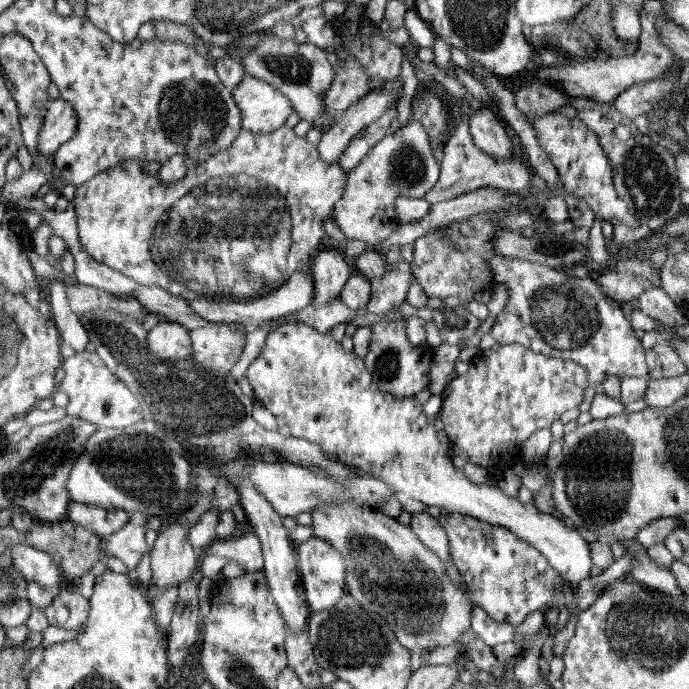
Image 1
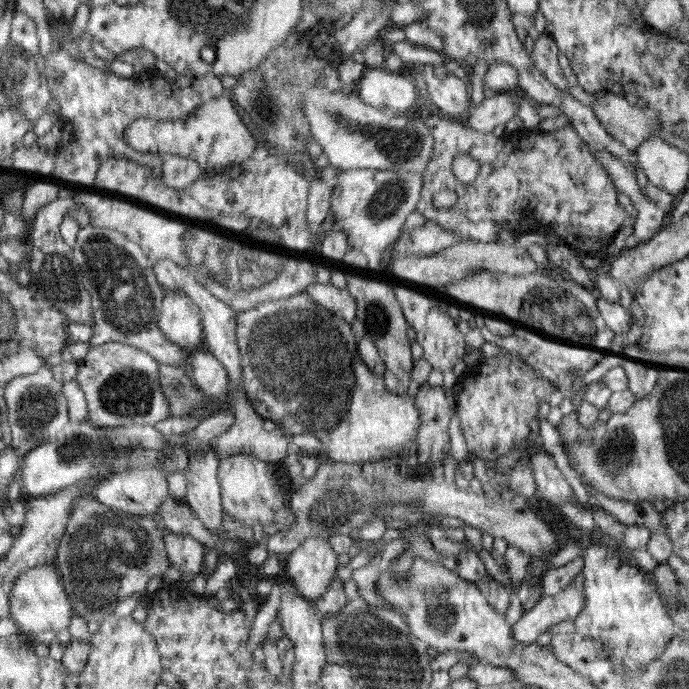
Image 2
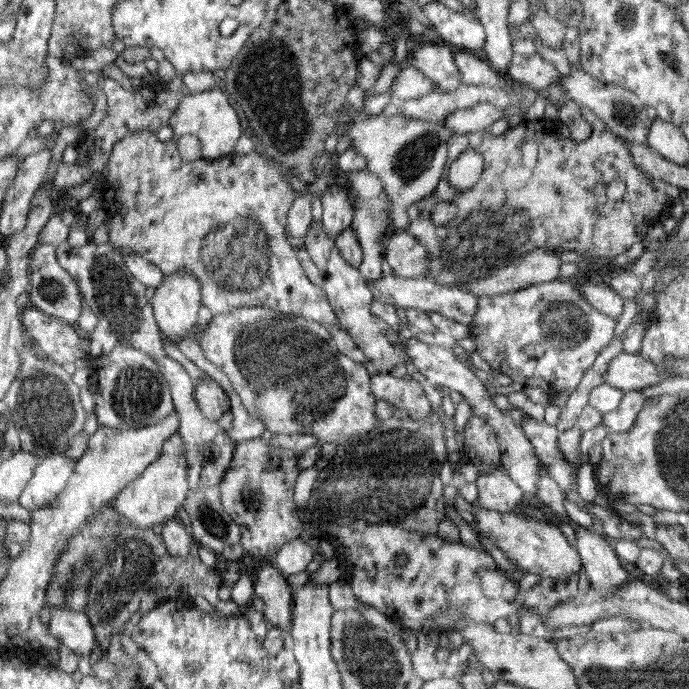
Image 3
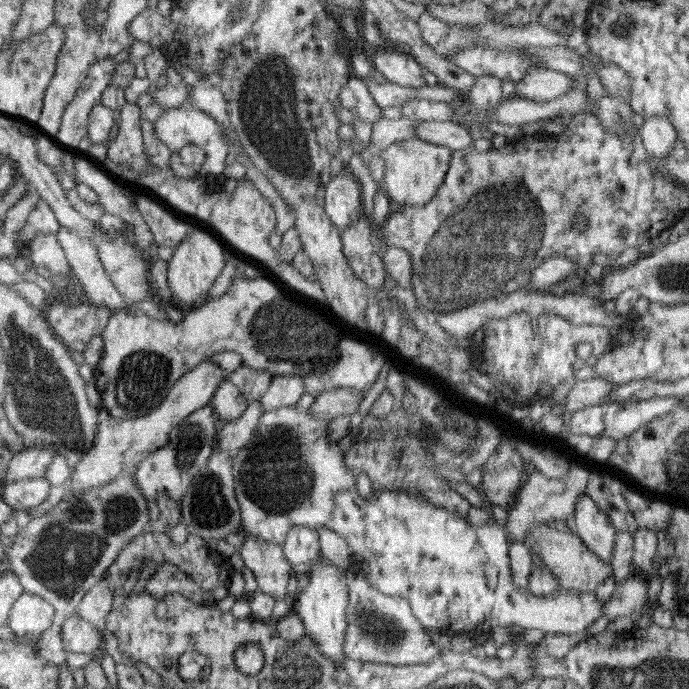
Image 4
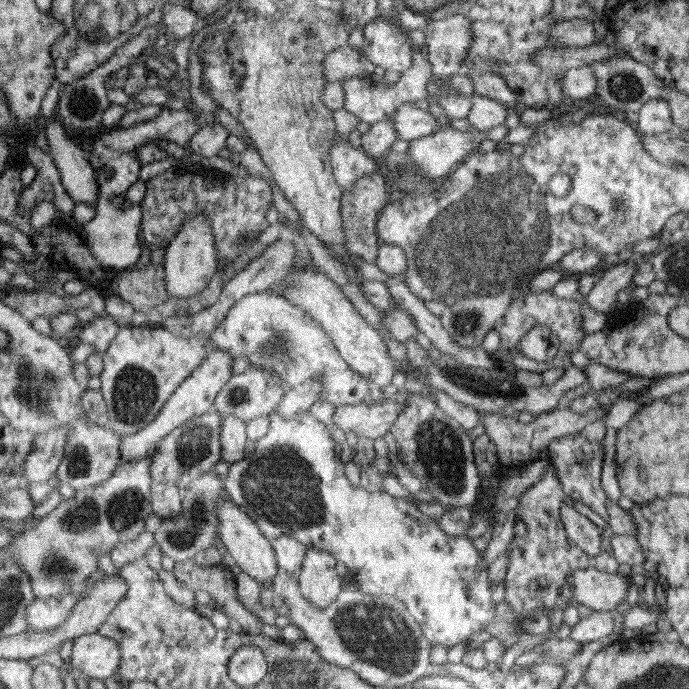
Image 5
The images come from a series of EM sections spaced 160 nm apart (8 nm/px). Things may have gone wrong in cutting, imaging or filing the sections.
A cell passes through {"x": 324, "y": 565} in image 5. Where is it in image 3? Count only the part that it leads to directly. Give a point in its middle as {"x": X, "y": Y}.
{"x": 310, "y": 638}

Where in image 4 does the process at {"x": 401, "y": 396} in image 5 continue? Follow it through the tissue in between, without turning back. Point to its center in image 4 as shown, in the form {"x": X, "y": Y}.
{"x": 339, "y": 403}

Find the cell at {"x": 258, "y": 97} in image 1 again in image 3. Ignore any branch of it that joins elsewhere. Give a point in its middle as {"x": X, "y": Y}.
{"x": 209, "y": 115}

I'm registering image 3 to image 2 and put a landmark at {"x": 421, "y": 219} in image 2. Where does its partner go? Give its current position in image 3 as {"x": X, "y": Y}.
{"x": 417, "y": 225}

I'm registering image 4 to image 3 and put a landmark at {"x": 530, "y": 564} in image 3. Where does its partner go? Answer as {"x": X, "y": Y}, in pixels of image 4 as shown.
{"x": 540, "y": 554}

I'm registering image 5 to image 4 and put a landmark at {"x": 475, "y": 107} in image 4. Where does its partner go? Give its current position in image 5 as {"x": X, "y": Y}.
{"x": 480, "y": 98}

